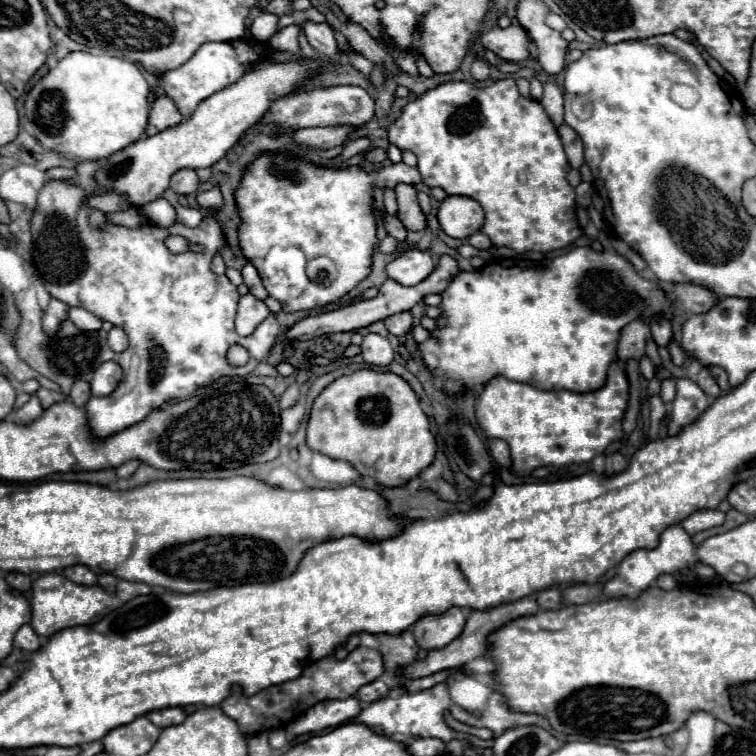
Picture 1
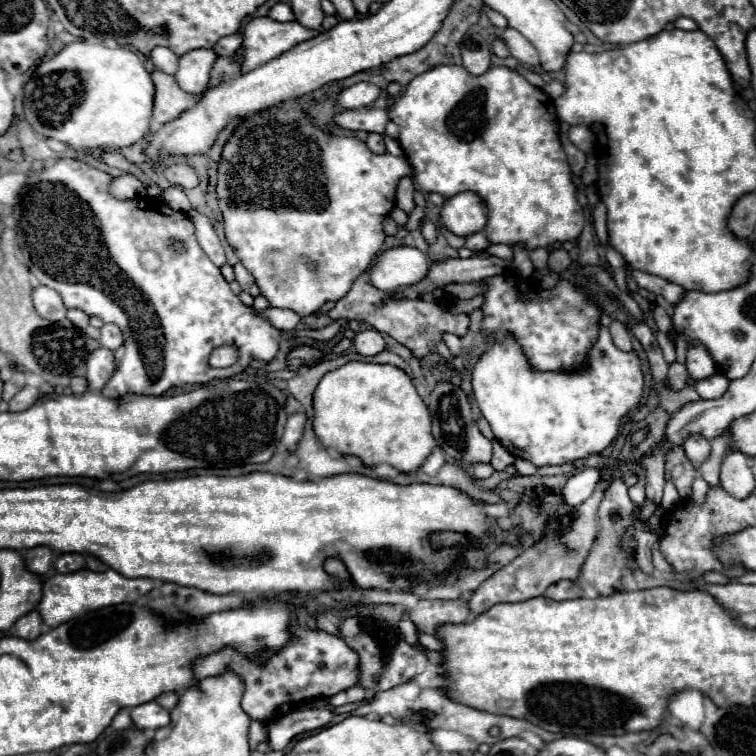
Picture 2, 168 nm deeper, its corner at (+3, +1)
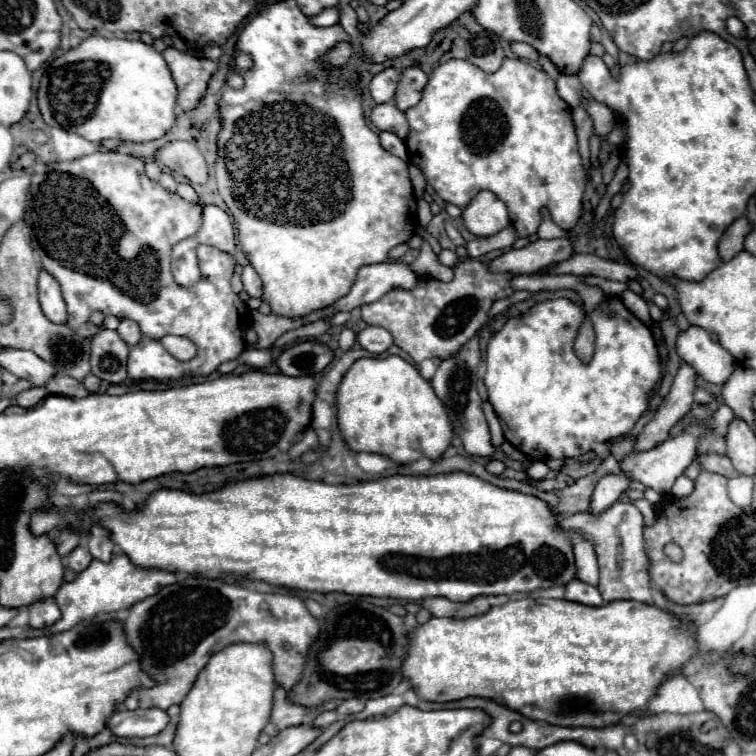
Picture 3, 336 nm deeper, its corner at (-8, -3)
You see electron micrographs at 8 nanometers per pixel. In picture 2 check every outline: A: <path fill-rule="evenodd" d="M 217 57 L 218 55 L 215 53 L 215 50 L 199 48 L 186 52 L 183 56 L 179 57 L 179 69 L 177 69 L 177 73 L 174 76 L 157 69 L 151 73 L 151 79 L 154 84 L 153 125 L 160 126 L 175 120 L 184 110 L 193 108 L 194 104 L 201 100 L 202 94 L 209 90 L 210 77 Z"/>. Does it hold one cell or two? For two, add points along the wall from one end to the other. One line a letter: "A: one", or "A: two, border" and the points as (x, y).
A: two, border (174, 76), (176, 84), (182, 90), (189, 94), (201, 95)

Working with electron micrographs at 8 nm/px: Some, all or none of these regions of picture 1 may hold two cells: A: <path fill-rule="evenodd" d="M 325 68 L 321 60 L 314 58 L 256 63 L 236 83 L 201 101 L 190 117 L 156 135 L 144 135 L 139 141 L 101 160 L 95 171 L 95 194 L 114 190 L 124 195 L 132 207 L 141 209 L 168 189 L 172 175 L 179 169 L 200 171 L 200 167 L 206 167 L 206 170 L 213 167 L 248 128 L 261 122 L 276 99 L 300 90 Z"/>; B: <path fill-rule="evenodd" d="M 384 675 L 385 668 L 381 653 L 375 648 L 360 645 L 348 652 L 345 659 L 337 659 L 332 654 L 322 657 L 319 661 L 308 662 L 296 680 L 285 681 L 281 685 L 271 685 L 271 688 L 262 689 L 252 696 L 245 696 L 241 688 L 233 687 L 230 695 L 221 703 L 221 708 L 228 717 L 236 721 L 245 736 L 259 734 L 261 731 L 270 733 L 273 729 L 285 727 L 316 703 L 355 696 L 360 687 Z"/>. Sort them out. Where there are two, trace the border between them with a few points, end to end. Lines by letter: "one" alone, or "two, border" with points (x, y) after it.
A: one
B: one

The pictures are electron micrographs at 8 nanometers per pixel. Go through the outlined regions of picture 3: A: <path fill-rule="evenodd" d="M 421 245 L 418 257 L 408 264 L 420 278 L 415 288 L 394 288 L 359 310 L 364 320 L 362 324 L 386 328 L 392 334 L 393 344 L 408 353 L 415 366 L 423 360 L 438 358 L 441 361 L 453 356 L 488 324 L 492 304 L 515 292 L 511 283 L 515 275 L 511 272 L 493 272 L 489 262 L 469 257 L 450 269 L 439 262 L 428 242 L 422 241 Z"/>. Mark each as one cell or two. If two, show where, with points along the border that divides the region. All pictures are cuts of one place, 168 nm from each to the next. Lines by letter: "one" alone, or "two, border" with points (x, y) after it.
A: two, border (453, 269), (453, 275), (447, 281), (430, 276), (422, 276), (420, 278)

